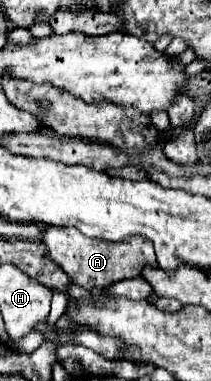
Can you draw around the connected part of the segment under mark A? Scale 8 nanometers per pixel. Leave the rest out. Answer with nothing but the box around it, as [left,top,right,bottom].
[40,227,156,291]

